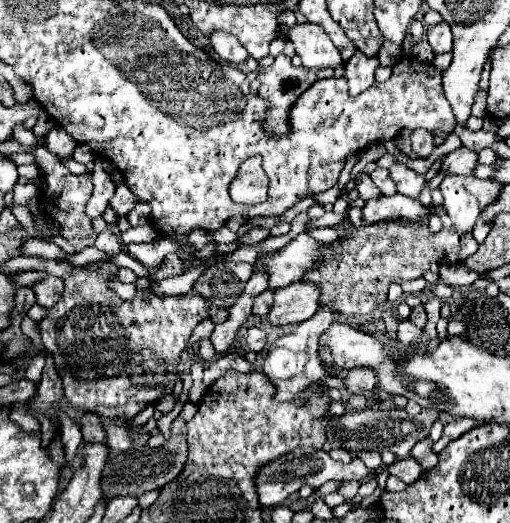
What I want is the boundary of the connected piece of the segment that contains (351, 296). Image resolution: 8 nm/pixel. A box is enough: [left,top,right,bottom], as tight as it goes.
[302,207,478,317]

